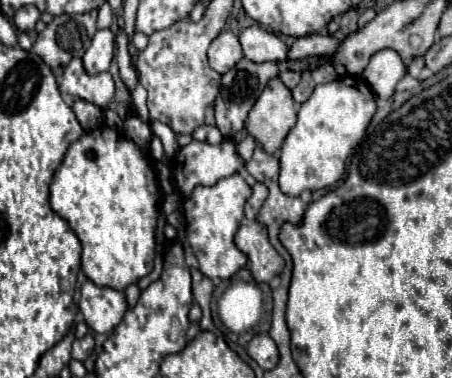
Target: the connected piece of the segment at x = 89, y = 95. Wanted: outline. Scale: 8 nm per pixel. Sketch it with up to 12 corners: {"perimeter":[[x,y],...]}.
{"perimeter":[[76,57],[60,91],[106,107],[114,99],[108,71],[90,75]]}

